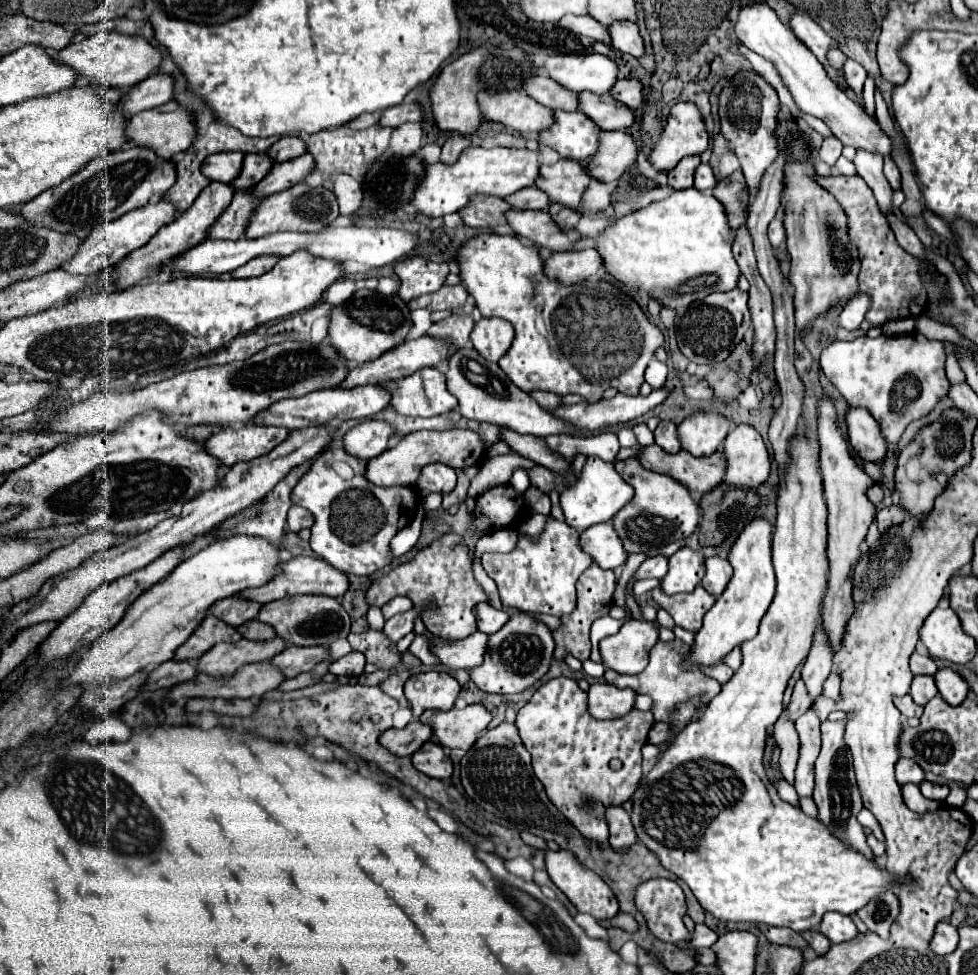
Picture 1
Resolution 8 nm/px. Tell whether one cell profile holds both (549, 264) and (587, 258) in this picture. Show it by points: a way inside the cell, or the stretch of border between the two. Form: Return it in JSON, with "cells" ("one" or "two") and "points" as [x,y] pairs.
{"cells":"one","points":[[573,256]]}

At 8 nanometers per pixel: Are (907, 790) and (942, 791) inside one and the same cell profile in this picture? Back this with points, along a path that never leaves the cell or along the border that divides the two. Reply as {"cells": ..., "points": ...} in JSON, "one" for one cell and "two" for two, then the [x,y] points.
{"cells":"two","points":[[920,786],[920,791],[922,792],[922,795],[924,797],[942,803]]}

